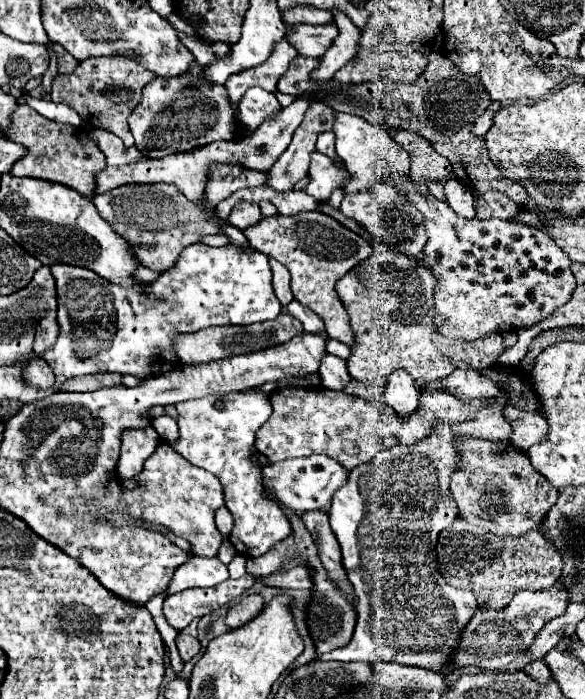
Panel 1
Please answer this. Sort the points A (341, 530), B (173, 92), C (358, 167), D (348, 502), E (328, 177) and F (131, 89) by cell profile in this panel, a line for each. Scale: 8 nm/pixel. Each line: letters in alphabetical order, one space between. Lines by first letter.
A D
B
C
E
F

